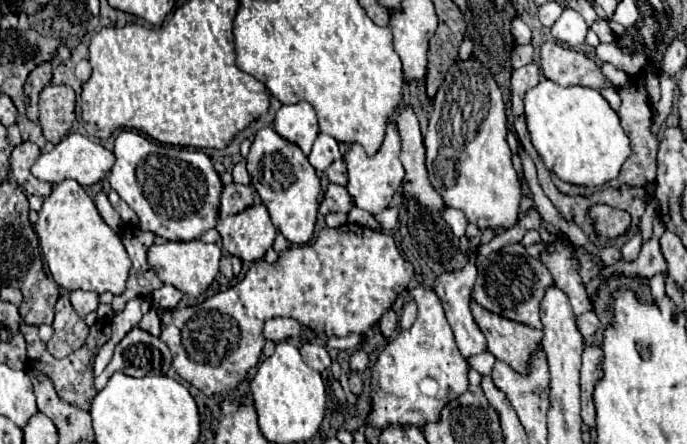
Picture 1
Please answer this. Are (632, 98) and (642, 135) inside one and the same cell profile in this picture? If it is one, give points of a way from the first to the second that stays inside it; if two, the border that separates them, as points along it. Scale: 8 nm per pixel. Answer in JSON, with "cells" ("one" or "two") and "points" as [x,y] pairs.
{"cells":"one","points":[[634,127]]}

